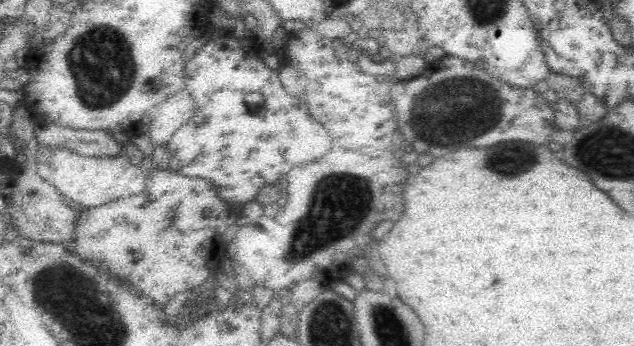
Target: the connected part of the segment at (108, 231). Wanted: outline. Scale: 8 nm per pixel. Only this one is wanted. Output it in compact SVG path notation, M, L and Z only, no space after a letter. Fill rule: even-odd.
M146 165L148 179L145 189L137 195L126 197L79 215L74 231L74 241L68 248L79 257L99 263L119 279L127 279L135 289L153 299L162 308L175 308L180 299L203 288L208 277L229 271L229 248L222 241L222 234L229 224L239 222L238 211L221 200L211 182L182 177L172 170L159 171Z

